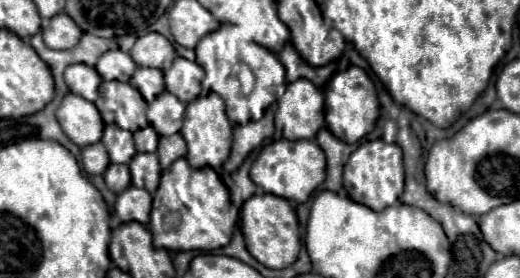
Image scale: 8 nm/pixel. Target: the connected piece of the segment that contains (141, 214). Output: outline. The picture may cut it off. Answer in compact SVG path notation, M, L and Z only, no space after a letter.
M129 185L123 193L117 195L115 213L125 221L139 221L143 225L149 223L149 209L151 209L151 195L145 189L137 189Z

